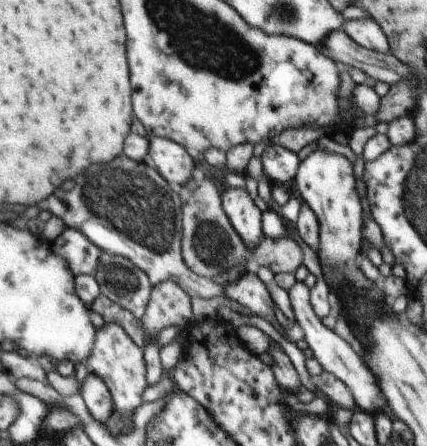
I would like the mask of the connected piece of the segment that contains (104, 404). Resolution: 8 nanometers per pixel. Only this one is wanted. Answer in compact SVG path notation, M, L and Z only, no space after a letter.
M89 372L81 384L80 392L90 414L96 420L104 423L112 416L115 409L112 395L98 375Z

